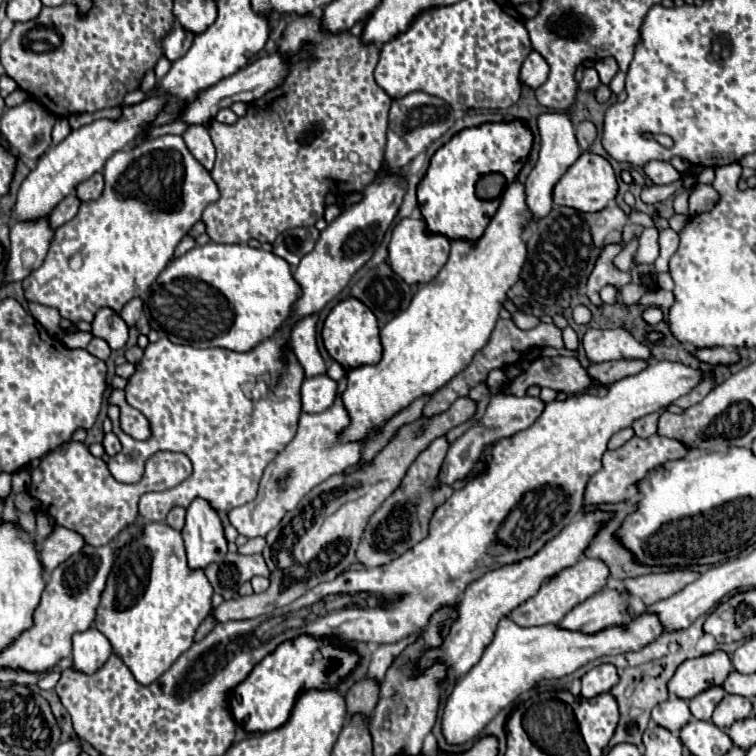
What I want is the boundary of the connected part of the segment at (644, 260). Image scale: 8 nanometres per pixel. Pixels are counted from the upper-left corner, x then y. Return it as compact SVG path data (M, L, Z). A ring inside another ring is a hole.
M652 226L652 228L644 228L644 232L640 234L640 244L638 244L638 250L634 254L634 266L638 264L652 264L656 258L658 258L658 230Z

